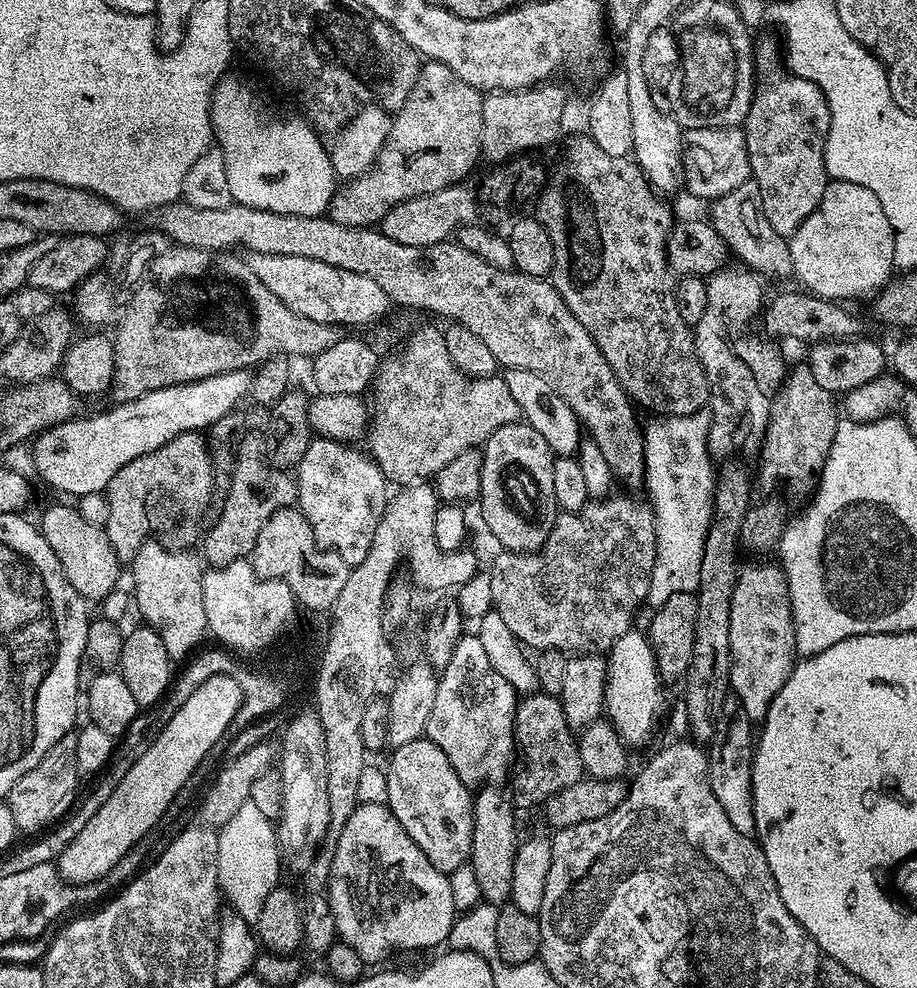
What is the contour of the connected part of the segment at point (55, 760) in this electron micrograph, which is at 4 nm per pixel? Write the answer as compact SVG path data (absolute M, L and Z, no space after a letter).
M71 731L62 738L58 738L58 742L54 742L54 746L50 746L50 750L46 750L42 762L38 762L38 766L34 766L34 770L22 774L22 778L18 778L18 782L8 792L6 803L17 829L21 833L40 834L49 826L55 825L61 818L69 815L70 809L78 800L76 787L79 786L80 780L82 781L82 774L78 770L78 738L76 732Z

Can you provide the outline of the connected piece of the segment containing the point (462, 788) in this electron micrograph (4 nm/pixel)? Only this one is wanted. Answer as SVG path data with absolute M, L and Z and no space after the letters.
M421 738L416 741L408 742L401 748L395 749L391 753L392 761L386 764L388 774L388 807L402 822L406 834L414 838L414 842L430 858L430 862L439 872L451 874L459 870L460 867L469 863L471 854L471 832L472 832L472 801L473 793L454 774L454 766L450 766L450 758L434 746L434 742L427 738Z

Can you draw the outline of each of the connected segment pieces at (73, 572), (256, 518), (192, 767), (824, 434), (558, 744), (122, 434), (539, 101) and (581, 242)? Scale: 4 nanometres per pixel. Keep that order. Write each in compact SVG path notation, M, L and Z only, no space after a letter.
M54 504L48 507L38 519L38 527L58 556L67 580L81 597L89 602L102 602L117 589L122 562L117 558L113 543L107 531L86 521L75 505Z
M249 430L242 438L230 476L232 481L228 484L220 517L213 522L212 529L210 524L202 540L203 559L217 568L251 557L262 526L266 526L266 522L278 509L293 507L298 500L295 479L285 469L276 468L269 462L265 437L261 433L259 436L255 430Z
M213 676L208 682L199 686L198 690L186 702L182 703L178 714L174 714L174 718L170 718L170 722L166 722L166 730L162 730L162 734L158 734L158 738L152 740L146 754L142 754L142 758L138 758L138 762L134 762L134 766L130 766L130 770L126 770L126 778L122 778L122 782L118 782L118 786L114 786L114 794L110 794L110 798L106 798L106 802L102 802L101 808L93 814L90 822L86 822L86 827L78 833L78 838L74 838L74 842L70 842L70 846L66 846L66 850L62 850L60 859L55 861L55 865L57 872L60 873L60 877L66 884L96 883L107 872L114 870L114 866L118 866L120 859L131 848L137 847L141 843L139 840L156 823L161 823L164 820L166 810L170 806L170 802L174 802L178 790L182 790L182 786L190 783L193 779L191 776L199 770L200 763L208 756L208 751L224 735L229 735L232 719L239 712L242 704L243 692L234 676Z
M807 366L796 368L793 372L791 369L784 377L776 403L772 405L772 421L766 433L768 449L764 452L760 472L768 480L784 484L785 490L792 496L807 497L824 469L830 446L834 446L834 434L842 419L841 413L836 413L836 400L833 392L818 386Z
M537 690L525 695L516 705L516 746L518 763L510 776L510 785L524 804L543 805L556 792L585 779L580 746L574 729L566 722L559 699Z
M247 371L218 374L194 384L170 386L142 394L142 398L113 403L113 408L97 416L80 414L64 424L56 424L35 437L31 445L35 475L73 498L104 492L114 474L134 462L134 458L166 446L178 434L208 430L223 415L237 411L236 403L251 393L252 379Z
M545 82L536 84L533 88L518 88L515 90L501 90L499 92L490 92L484 96L484 105L482 106L482 156L487 160L504 160L500 162L508 162L511 156L520 156L523 152L532 152L535 148L544 148L547 144L552 144L556 140L556 135L560 132L560 123L564 120L564 111L568 108L568 96L564 93L564 88L557 82Z
M587 134L574 137L565 146L564 157L557 162L556 169L550 172L543 188L539 193L539 196L541 196L540 201L536 204L537 213L535 212L535 215L538 217L540 225L546 230L546 234L550 234L550 242L554 242L554 266L552 267L550 283L558 290L558 294L564 299L566 306L574 314L574 318L578 318L578 322L582 322L582 326L586 326L586 330L590 334L590 338L594 338L598 350L602 350L602 358L606 358L606 362L610 364L610 370L614 370L618 382L627 392L628 399L632 401L633 405L640 407L641 404L642 407L656 412L652 414L657 417L685 416L686 414L705 411L710 400L706 370L696 353L696 338L693 329L686 322L682 322L682 314L678 314L678 302L676 301L677 277L668 266L668 235L672 233L674 217L672 217L671 210L668 209L667 202L664 201L667 199L658 195L656 189L644 177L644 172L635 159L628 156L606 154L606 150L600 149L592 141L591 136Z

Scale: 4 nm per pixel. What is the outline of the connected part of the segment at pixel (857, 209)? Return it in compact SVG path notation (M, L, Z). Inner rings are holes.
M829 182L826 194L822 194L822 202L818 202L814 214L802 222L802 226L788 240L788 245L792 276L800 279L804 283L801 285L813 296L820 296L823 300L849 302L848 300L856 300L859 296L875 297L894 276L896 232L890 226L890 218L886 218L886 210L882 210L882 202L878 202L878 194L854 182Z

